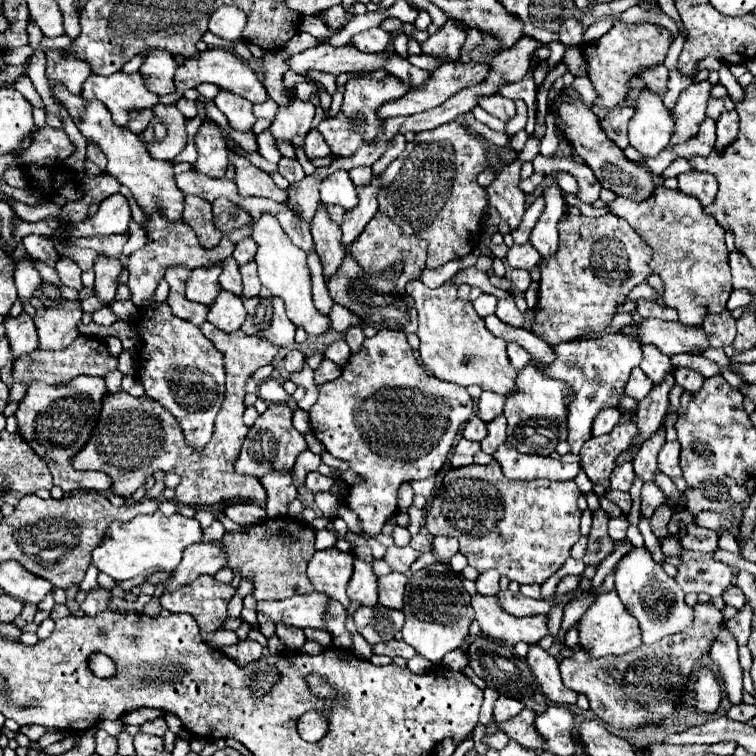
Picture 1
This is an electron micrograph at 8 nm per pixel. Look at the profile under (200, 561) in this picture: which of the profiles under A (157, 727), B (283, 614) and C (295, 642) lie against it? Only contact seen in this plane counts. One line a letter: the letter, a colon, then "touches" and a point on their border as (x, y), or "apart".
A: apart
B: apart
C: apart

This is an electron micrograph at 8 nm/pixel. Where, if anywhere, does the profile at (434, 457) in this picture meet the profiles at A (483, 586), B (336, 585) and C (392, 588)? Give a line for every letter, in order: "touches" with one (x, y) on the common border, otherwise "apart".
A: apart
B: apart
C: apart

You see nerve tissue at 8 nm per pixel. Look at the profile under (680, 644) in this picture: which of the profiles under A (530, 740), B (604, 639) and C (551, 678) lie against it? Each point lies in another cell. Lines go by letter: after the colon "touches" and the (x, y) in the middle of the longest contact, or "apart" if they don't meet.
A: apart
B: touches (610, 655)
C: touches (563, 682)

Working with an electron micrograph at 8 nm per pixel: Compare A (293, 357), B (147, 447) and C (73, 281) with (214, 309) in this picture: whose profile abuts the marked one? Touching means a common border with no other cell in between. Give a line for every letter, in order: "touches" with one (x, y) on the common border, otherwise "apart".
A: apart
B: touches (221, 329)
C: apart

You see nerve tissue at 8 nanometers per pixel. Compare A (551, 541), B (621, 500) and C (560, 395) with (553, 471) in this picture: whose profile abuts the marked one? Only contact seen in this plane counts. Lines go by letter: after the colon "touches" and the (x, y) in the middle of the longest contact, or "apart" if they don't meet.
A: touches (528, 479)
B: apart
C: touches (525, 453)

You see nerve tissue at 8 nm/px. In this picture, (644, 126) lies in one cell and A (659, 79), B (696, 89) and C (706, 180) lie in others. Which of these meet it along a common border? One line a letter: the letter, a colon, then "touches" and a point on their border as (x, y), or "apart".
A: touches (653, 93)
B: touches (673, 131)
C: apart

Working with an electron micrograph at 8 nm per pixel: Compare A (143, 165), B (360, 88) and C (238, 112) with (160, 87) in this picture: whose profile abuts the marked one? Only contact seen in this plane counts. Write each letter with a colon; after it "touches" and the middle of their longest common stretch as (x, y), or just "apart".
A: apart
B: apart
C: apart

